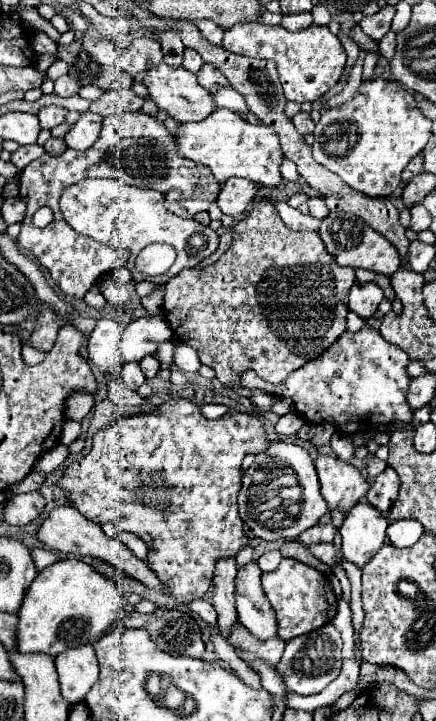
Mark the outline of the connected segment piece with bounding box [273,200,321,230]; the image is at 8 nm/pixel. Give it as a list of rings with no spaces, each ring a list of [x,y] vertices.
[[[277,200],[275,204],[275,210],[279,212],[279,216],[281,216],[281,220],[289,226],[289,228],[293,228],[293,230],[319,230],[319,226],[321,226],[321,222],[317,220],[317,218],[313,218],[313,216],[305,216],[305,214],[301,214],[297,208],[291,208],[287,202],[283,202],[283,200]]]

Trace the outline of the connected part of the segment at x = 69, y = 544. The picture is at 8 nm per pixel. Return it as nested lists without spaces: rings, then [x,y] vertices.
[[[57,506],[49,512],[49,516],[41,522],[39,530],[37,530],[37,538],[51,550],[55,552],[65,552],[65,554],[77,554],[77,556],[95,556],[101,558],[105,562],[111,562],[119,572],[129,574],[133,578],[137,578],[139,582],[147,584],[149,588],[163,588],[163,584],[157,580],[155,572],[147,566],[145,560],[137,558],[121,540],[113,540],[107,534],[103,534],[101,526],[87,520],[75,506]]]

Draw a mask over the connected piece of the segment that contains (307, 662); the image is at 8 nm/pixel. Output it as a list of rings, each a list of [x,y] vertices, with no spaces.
[[[325,624],[311,634],[289,640],[285,646],[283,658],[275,668],[289,692],[295,692],[301,696],[321,692],[341,672],[341,634],[333,628],[333,624]]]

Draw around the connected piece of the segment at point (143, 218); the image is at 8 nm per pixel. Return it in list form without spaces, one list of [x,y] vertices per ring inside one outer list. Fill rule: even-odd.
[[[83,180],[79,184],[69,186],[61,194],[59,204],[63,218],[75,232],[91,236],[107,246],[127,248],[131,252],[127,266],[135,282],[149,280],[165,284],[171,276],[179,274],[183,268],[193,268],[201,260],[209,258],[219,246],[219,236],[209,226],[203,226],[189,218],[179,218],[177,214],[169,214],[165,206],[165,196],[159,194],[157,190],[133,188],[119,180]],[[153,242],[167,242],[177,250],[175,264],[161,276],[147,276],[135,270],[135,256]]]

